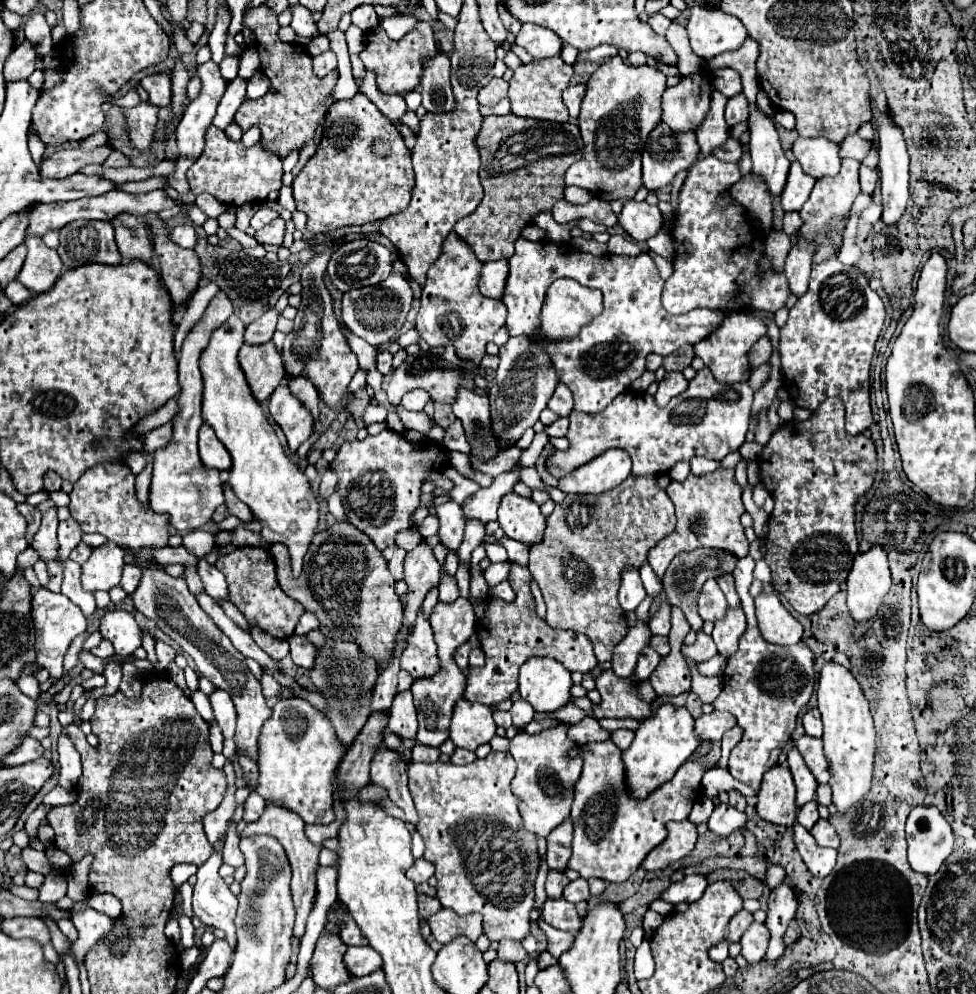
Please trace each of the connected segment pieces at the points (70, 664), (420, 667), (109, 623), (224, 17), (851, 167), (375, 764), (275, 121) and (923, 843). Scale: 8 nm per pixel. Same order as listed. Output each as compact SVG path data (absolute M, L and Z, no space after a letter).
M88 633L78 635L78 639L74 641L74 645L70 645L70 651L66 653L66 659L64 659L64 675L68 675L68 671L72 671L72 669L76 667L76 663L78 663L78 657L76 657L76 655L78 655L78 651L80 651L80 647L82 647L86 635L88 635Z
M422 611L414 623L414 631L410 633L408 647L400 657L400 667L406 669L412 679L426 679L440 671L440 659L436 651L436 641L430 623L424 619Z
M122 609L106 611L104 617L100 619L98 631L104 639L108 639L114 645L114 655L120 661L130 657L142 645L140 627L136 619L132 617L132 613L122 611Z
M228 7L218 9L218 21L214 25L214 31L208 37L208 47L212 49L212 61L220 63L224 57L224 45L226 45L226 29L230 25Z
M844 159L842 161L842 169L836 177L826 177L826 179L818 179L814 189L812 189L812 195L810 199L804 203L802 211L800 211L800 217L804 221L804 225L800 227L800 235L806 239L806 241L812 241L816 243L816 251L814 251L814 263L824 263L828 259L834 259L836 253L838 253L838 247L832 245L830 237L828 237L828 231L830 231L830 223L834 217L842 219L842 217L848 217L848 213L852 211L852 205L856 201L856 197L860 195L860 185L858 185L858 167L860 163L854 161L854 159Z
M386 747L378 749L378 755L374 755L372 759L372 767L370 767L370 779L384 787L388 791L388 797L392 799L392 803L396 803L400 809L404 809L406 813L406 821L416 825L418 823L418 813L414 809L414 801L410 797L408 791L408 761L402 761L402 757L396 751L390 751Z
M264 5L250 9L244 17L244 25L252 29L256 43L260 47L262 71L270 79L272 87L278 89L278 93L266 93L262 99L246 99L236 113L236 123L244 131L250 129L252 125L260 125L262 129L260 143L266 143L266 147L274 147L274 151L286 157L288 151L300 149L308 141L312 141L316 125L324 119L326 111L334 103L330 99L330 91L336 85L336 71L332 71L324 79L318 79L312 73L312 57L306 51L302 51L300 45L282 43L278 39L280 27L278 19Z
M914 807L906 821L908 861L916 873L934 875L952 853L954 835L936 807Z

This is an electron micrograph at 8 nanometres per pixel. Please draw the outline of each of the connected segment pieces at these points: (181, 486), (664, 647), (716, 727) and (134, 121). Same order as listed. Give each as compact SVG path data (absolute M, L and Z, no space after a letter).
M218 291L212 301L208 303L202 319L196 323L196 327L188 333L188 337L182 343L180 357L178 357L178 379L182 385L182 391L178 395L180 413L172 419L174 423L174 435L170 445L154 451L154 473L152 473L152 485L150 485L150 507L156 513L168 515L168 523L180 531L188 533L194 529L200 529L206 525L218 505L224 503L222 483L218 477L218 469L208 469L202 465L198 457L198 429L204 423L200 415L200 403L202 403L202 373L200 373L200 355L206 349L210 335L214 329L218 329L228 317L232 315L232 301L226 295L226 291Z
M652 635L650 639L650 647L656 649L662 657L666 657L670 653L670 645L668 645L668 637L662 637L662 635Z
M712 711L710 715L702 715L696 721L696 733L702 741L712 741L712 751L694 763L684 763L676 775L660 787L660 791L654 791L644 801L632 801L628 797L622 751L610 739L602 743L586 743L582 751L570 751L570 755L582 755L584 769L574 789L574 839L568 869L578 871L582 879L598 877L610 883L624 883L632 873L636 873L644 857L666 839L666 823L682 821L690 815L692 803L700 795L700 779L706 771L704 763L716 765L720 759L720 739L734 725L736 719L728 711Z
M140 103L134 109L122 109L128 127L128 139L138 151L148 151L154 141L154 131L158 123L158 107L150 103Z

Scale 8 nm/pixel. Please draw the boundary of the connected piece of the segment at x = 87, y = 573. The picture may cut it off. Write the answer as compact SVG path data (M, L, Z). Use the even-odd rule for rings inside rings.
M106 543L92 549L90 559L82 565L82 583L86 591L108 591L120 583L124 567L124 549Z

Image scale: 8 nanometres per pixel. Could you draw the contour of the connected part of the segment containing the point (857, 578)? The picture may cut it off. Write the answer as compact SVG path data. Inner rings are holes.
M872 545L866 553L854 557L854 567L846 581L848 609L856 621L876 615L890 589L890 569L886 549Z

